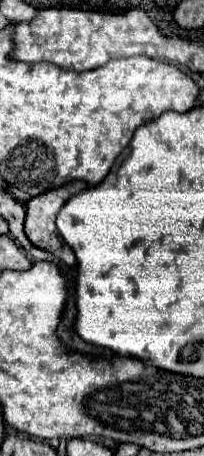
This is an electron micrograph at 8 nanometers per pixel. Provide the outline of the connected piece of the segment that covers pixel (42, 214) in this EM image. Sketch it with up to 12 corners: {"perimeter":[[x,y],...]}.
{"perimeter":[[71,181],[27,203],[25,235],[67,267],[77,259],[55,225],[59,209],[89,185]]}

